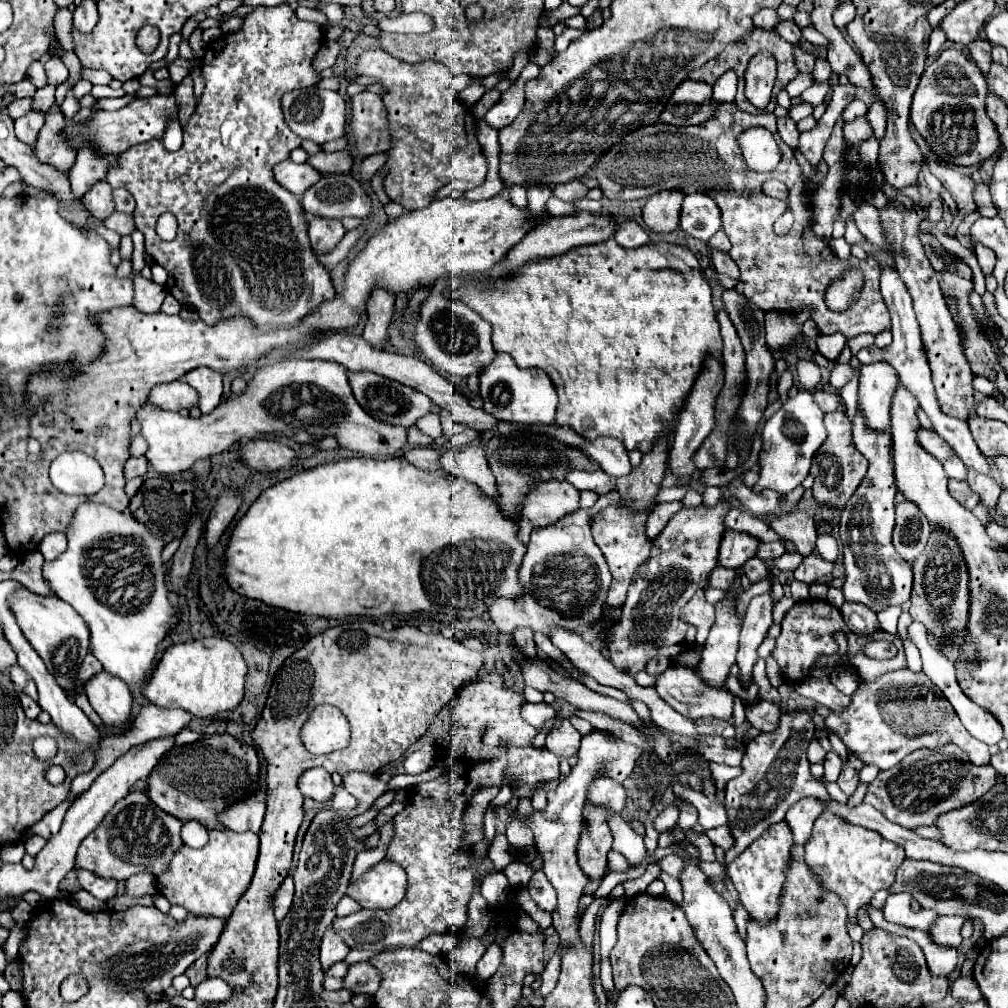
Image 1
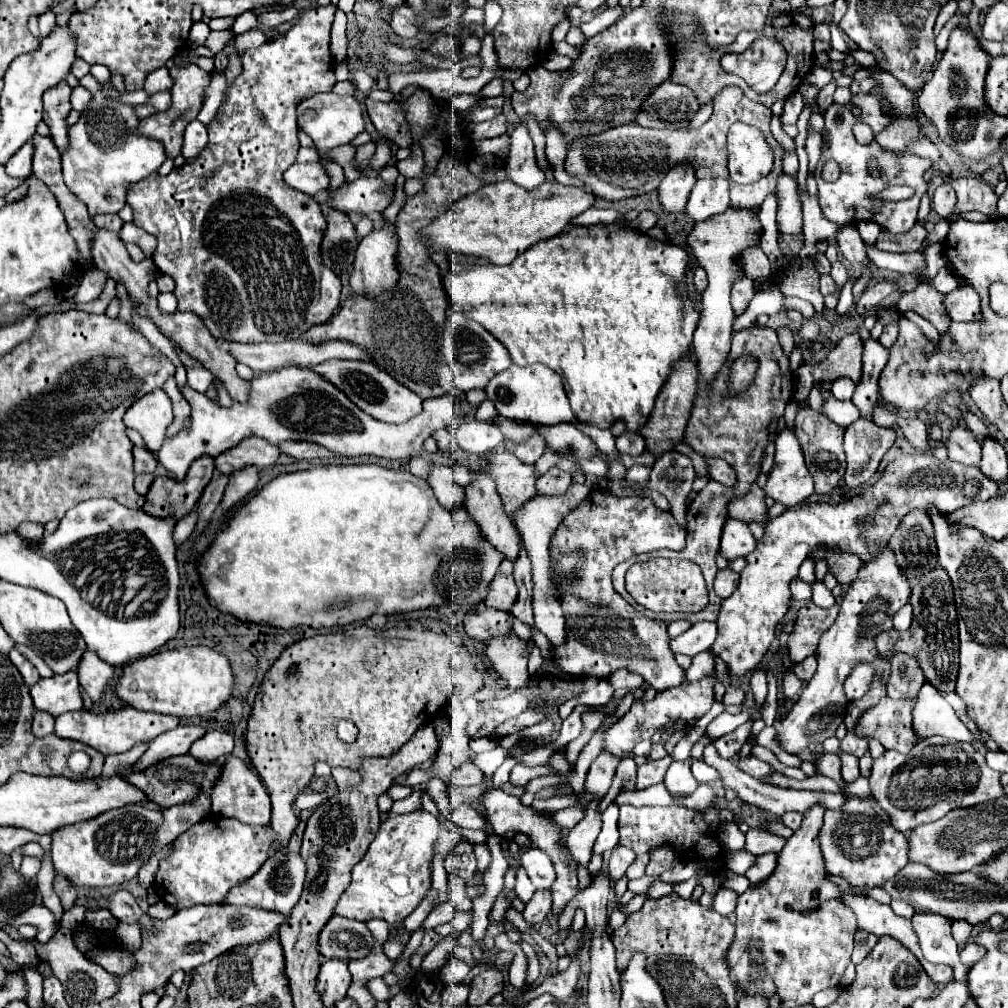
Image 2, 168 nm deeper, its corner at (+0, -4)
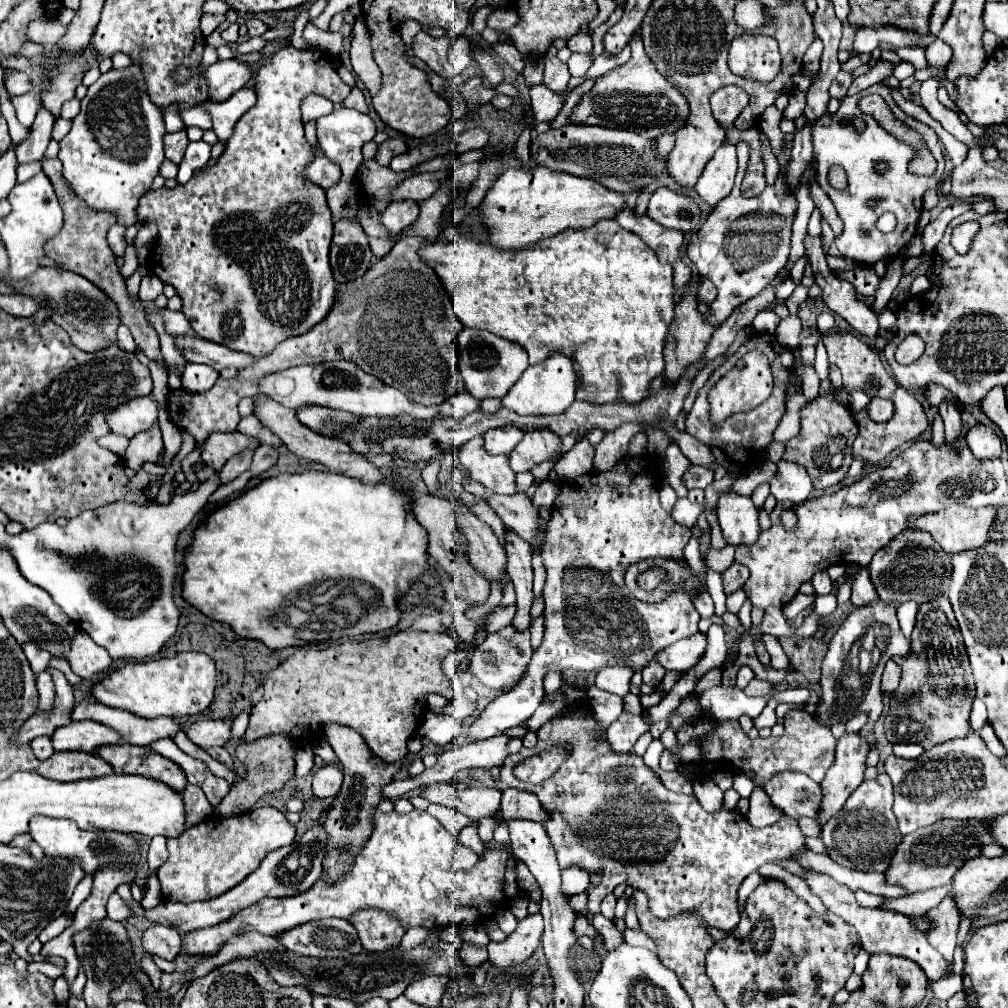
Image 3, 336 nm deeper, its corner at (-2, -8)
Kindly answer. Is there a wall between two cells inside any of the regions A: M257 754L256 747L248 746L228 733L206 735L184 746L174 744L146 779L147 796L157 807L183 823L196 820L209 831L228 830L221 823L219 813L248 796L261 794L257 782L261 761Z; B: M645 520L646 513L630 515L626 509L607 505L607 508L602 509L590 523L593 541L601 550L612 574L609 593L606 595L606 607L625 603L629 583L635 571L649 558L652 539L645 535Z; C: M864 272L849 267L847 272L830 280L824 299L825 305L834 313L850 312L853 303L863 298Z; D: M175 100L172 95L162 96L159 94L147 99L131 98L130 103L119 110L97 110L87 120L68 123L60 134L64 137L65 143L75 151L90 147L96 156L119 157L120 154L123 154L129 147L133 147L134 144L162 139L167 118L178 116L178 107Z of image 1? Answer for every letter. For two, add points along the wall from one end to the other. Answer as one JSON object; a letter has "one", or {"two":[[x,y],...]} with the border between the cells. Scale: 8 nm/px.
{"A":"one","B":"one","C":"one","D":"one"}

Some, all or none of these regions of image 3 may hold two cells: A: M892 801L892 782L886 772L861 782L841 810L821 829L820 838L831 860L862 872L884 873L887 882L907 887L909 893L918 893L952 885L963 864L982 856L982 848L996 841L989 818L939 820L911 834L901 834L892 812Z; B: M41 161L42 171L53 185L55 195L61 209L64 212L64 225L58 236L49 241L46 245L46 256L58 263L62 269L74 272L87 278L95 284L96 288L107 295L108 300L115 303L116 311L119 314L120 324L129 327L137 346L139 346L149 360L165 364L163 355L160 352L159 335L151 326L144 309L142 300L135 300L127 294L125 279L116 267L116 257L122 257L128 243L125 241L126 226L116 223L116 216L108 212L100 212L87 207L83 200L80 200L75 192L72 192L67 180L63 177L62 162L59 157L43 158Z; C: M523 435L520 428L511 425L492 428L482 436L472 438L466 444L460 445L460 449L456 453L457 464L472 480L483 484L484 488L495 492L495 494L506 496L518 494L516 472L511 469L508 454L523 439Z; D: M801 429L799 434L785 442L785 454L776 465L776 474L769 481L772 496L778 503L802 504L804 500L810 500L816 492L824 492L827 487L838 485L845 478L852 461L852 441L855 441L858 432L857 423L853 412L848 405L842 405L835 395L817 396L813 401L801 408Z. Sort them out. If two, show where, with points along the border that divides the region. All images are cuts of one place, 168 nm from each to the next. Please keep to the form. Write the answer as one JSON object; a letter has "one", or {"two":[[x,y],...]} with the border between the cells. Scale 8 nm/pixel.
{"A":{"two":[[904,835],[890,859],[889,867],[884,873]]},"B":{"two":[[115,223],[106,231],[106,239],[110,249],[116,256]]},"C":{"two":[[482,436],[483,448],[487,452],[492,454],[505,453],[507,455]]},"D":{"two":[[783,459],[800,463],[806,469],[811,483],[817,490]]}}

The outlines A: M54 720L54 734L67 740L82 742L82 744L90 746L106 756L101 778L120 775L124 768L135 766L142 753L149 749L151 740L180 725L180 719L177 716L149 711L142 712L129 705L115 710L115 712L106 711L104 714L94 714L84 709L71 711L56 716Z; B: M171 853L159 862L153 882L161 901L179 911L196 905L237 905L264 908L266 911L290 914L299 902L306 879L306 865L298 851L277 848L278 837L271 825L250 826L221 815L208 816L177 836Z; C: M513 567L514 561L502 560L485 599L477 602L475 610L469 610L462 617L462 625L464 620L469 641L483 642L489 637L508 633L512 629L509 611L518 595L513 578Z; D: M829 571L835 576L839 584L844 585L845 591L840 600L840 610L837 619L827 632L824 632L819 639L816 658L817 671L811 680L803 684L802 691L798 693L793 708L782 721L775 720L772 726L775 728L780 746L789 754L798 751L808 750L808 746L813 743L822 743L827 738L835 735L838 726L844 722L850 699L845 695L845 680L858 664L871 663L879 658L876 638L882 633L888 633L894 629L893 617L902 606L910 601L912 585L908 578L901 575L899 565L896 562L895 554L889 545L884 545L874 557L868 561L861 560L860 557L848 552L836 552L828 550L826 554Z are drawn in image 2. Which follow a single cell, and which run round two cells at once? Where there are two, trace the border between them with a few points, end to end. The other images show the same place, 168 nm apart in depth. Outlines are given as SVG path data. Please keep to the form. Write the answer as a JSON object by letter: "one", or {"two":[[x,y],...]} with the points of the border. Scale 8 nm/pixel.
{"A":{"two":[[149,741],[138,742],[126,751],[113,753],[106,757]]},"B":{"two":[[276,847],[253,875],[238,882],[227,893],[223,903]]},"C":{"two":[[484,600],[483,602],[488,607],[508,612]]},"D":{"two":[[864,561],[858,569],[856,577],[845,588]]}}

